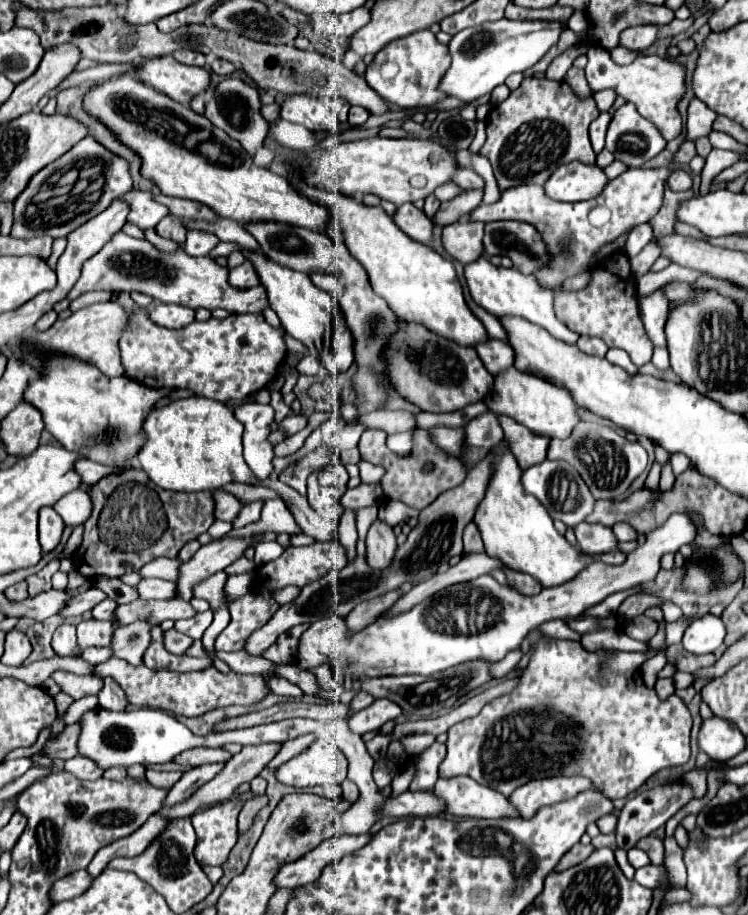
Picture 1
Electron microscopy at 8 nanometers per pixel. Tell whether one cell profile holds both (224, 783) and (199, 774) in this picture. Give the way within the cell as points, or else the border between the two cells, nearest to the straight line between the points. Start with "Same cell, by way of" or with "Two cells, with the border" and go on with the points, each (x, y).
Two cells, with the border (164, 803), (166, 805), (173, 805), (189, 797), (199, 786), (218, 776), (219, 772), (222, 772), (222, 769), (225, 768), (226, 762)

